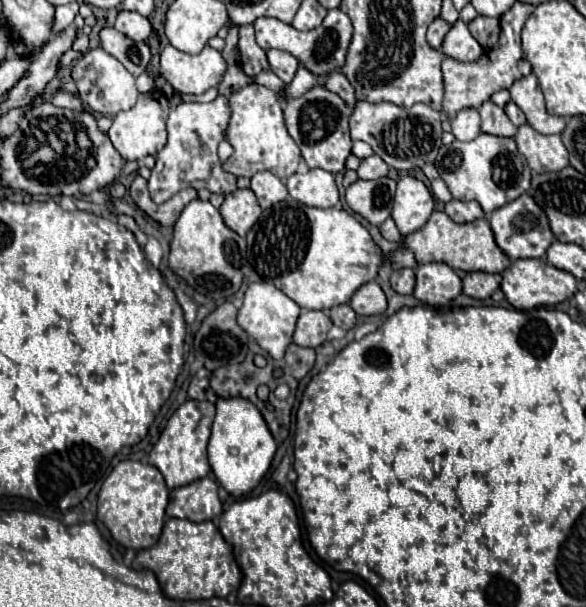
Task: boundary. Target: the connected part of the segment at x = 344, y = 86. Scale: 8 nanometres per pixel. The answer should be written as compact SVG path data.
M330 74L330 78L326 78L324 84L328 90L334 90L346 104L356 106L358 98L356 98L356 90L352 88L352 84L348 82L348 78L344 74Z

